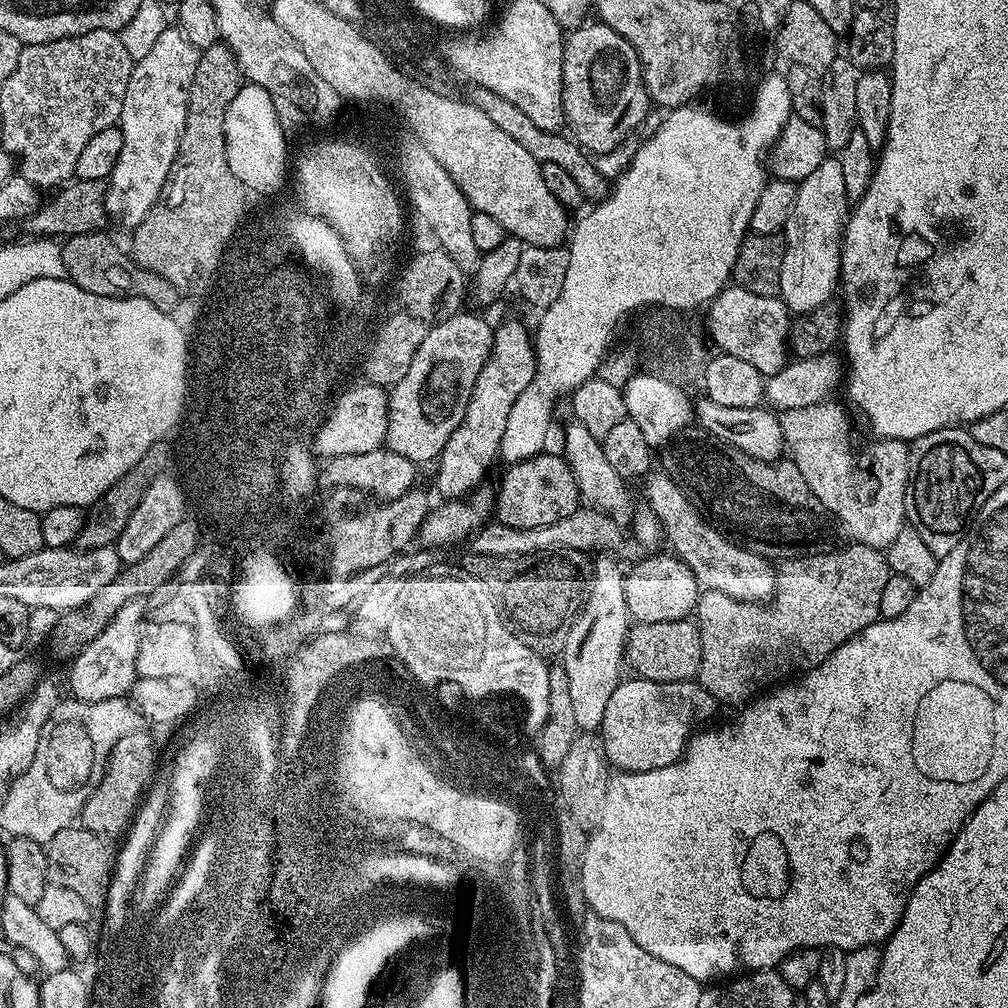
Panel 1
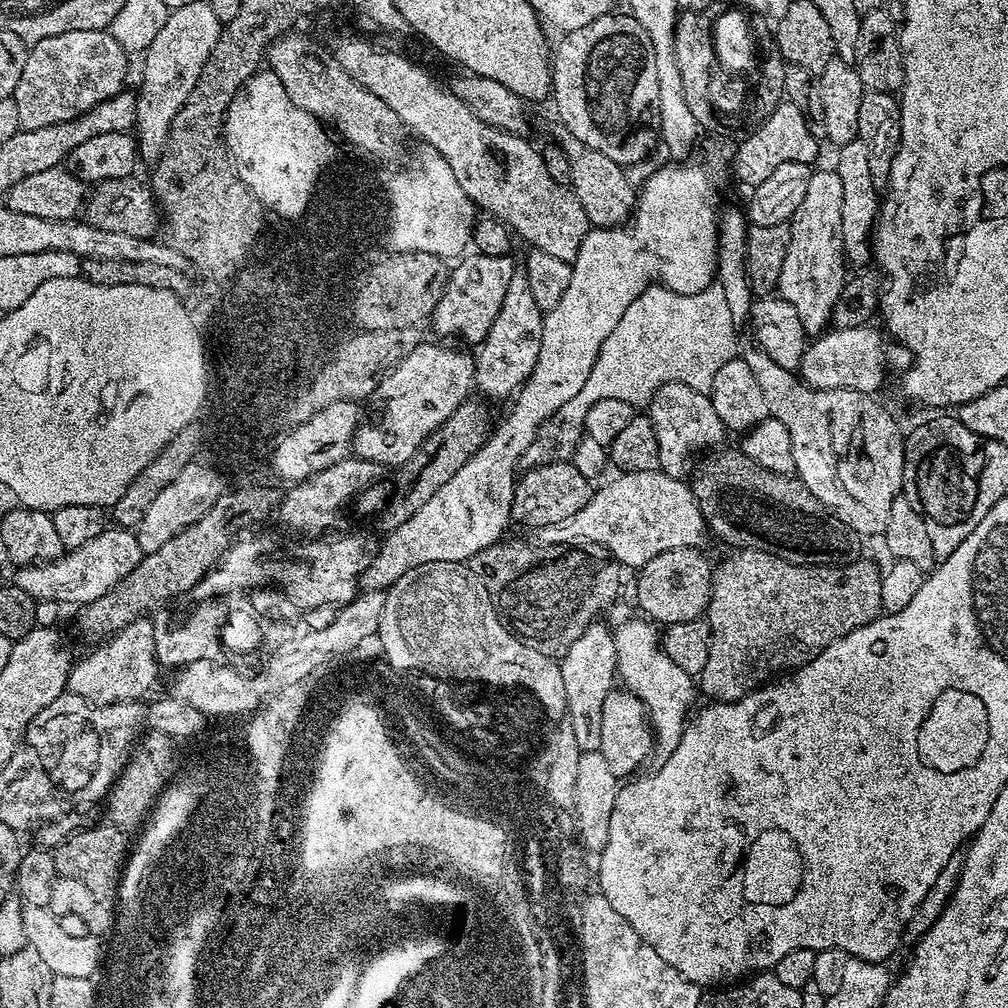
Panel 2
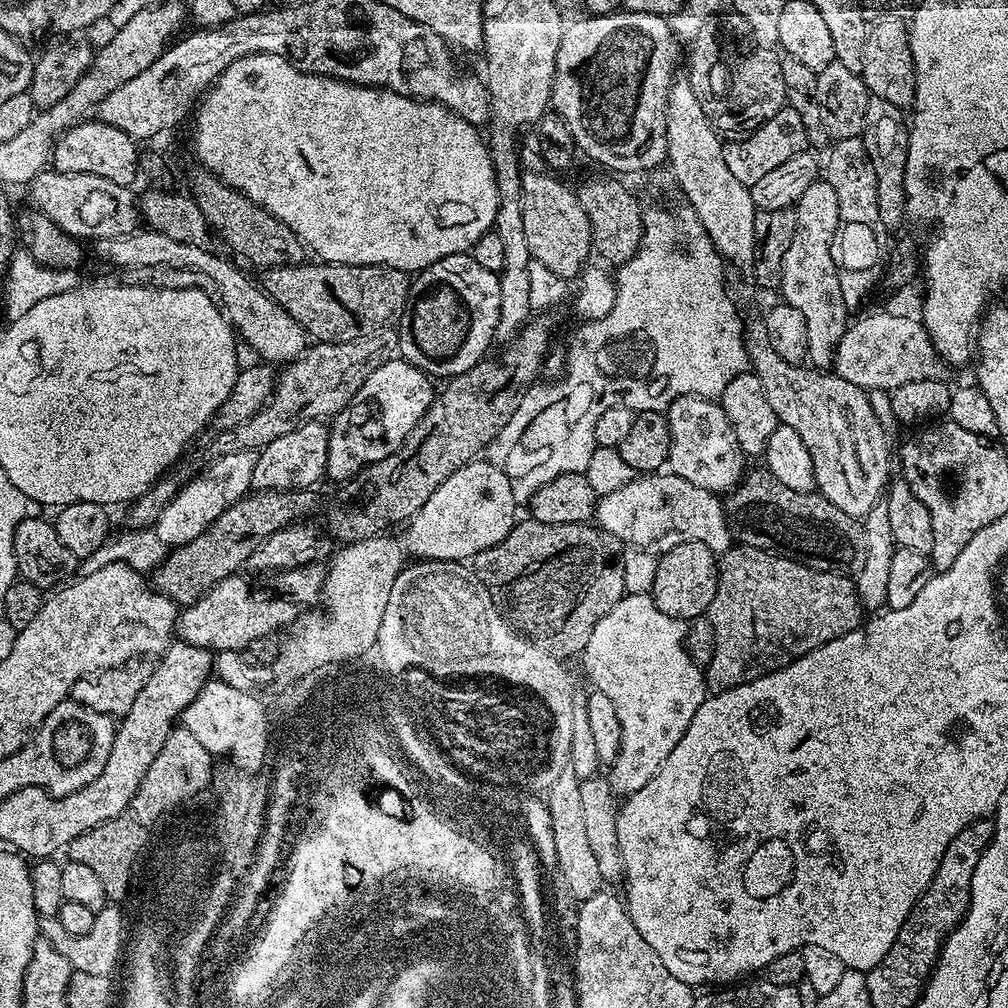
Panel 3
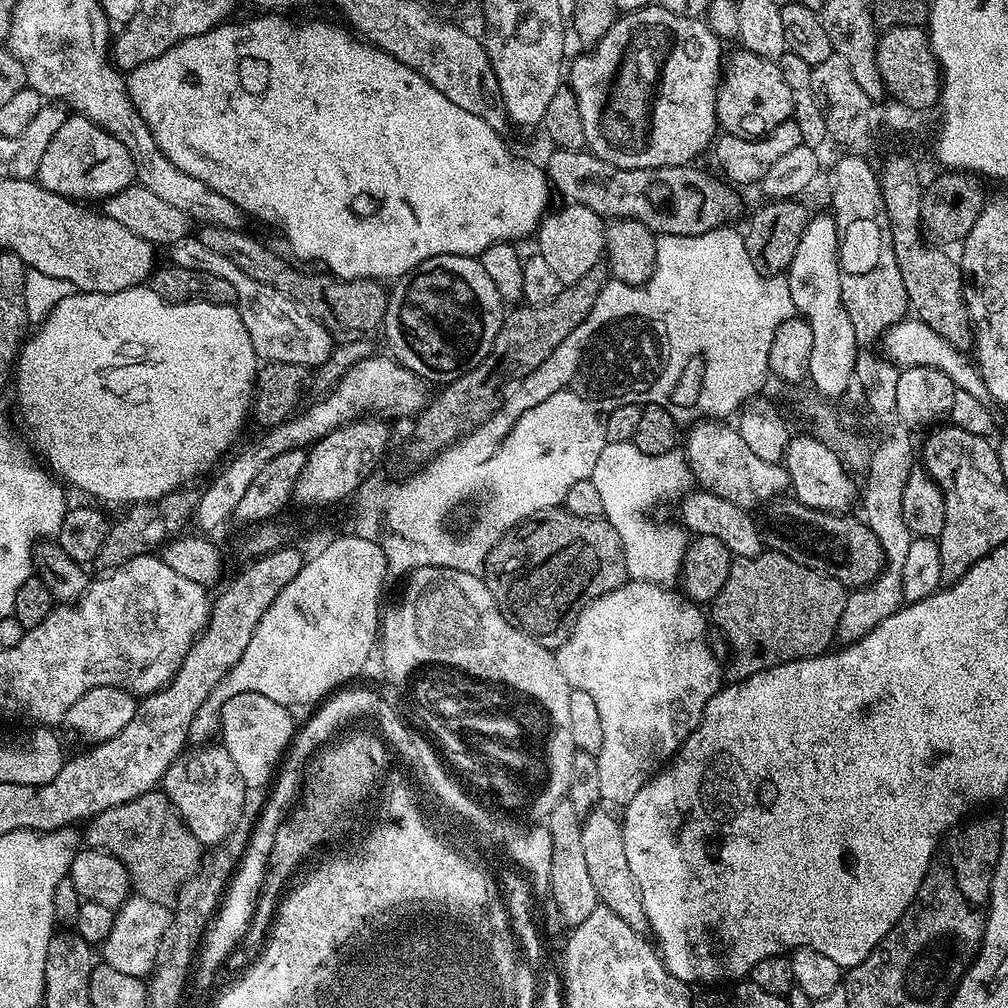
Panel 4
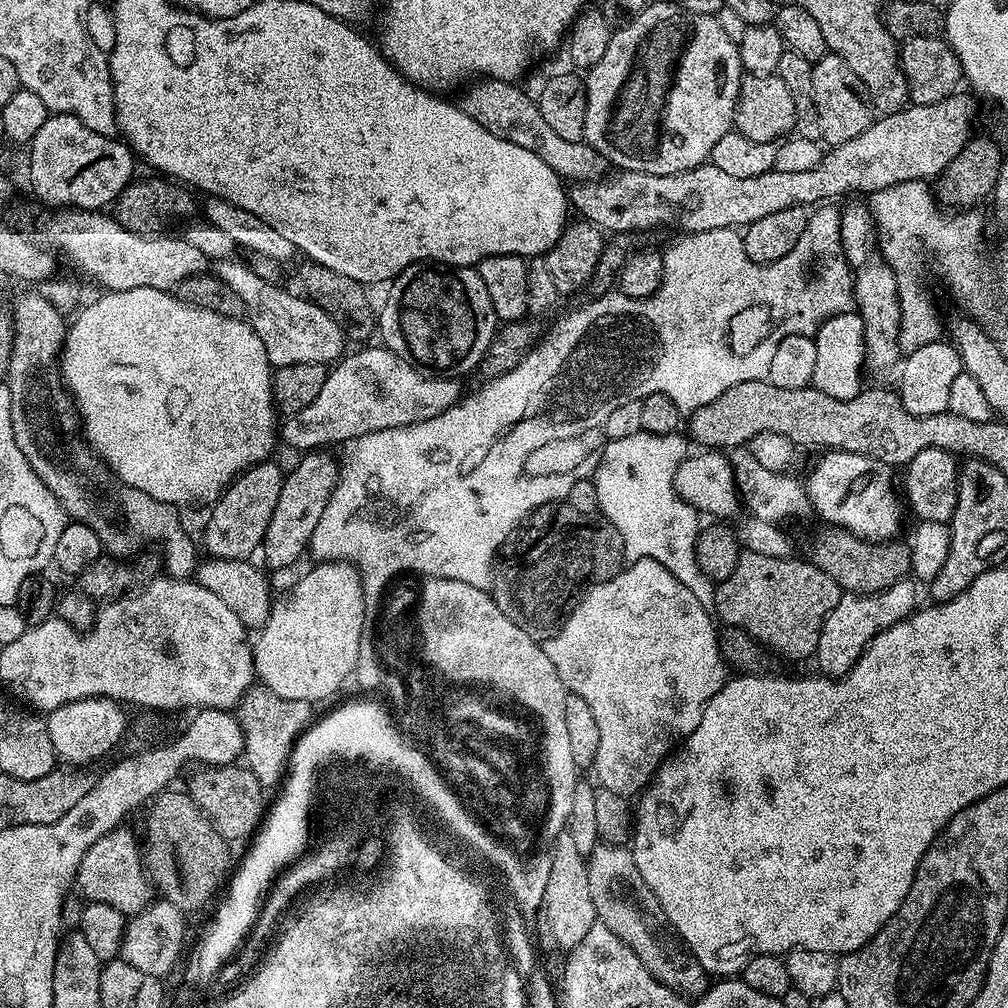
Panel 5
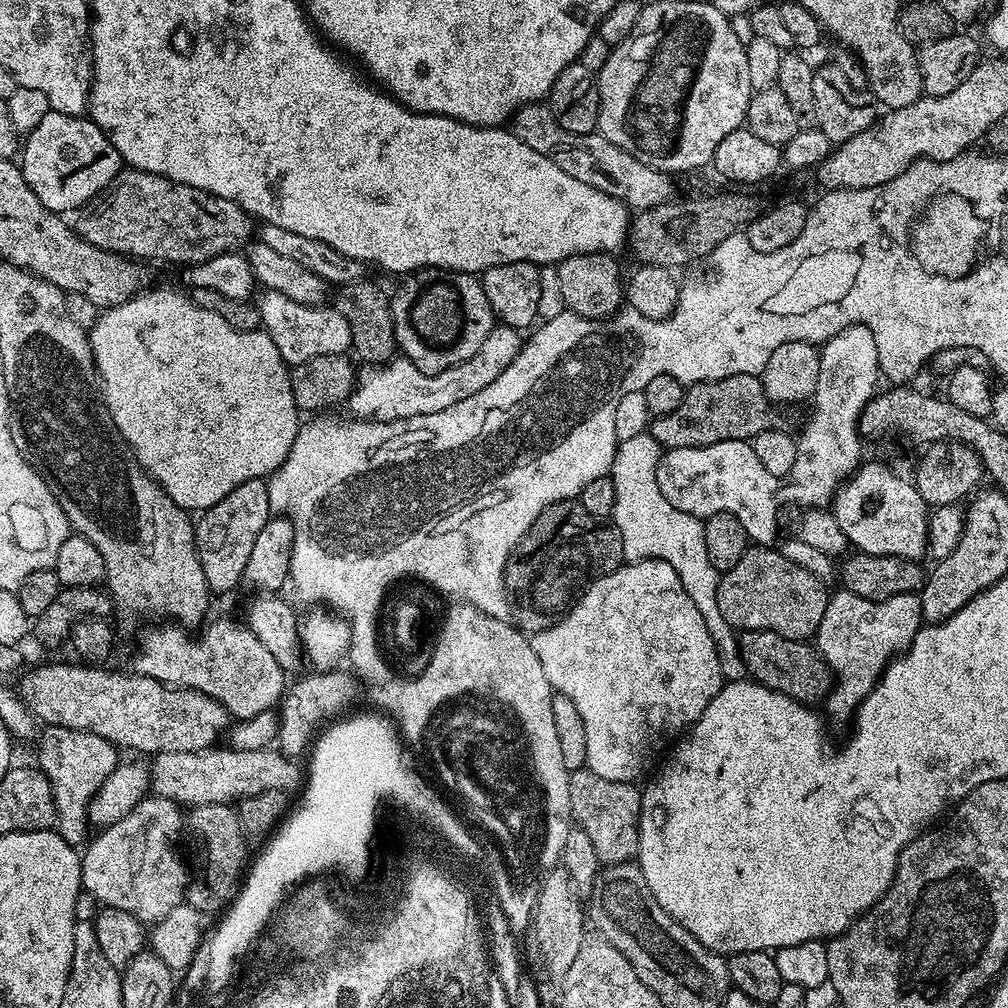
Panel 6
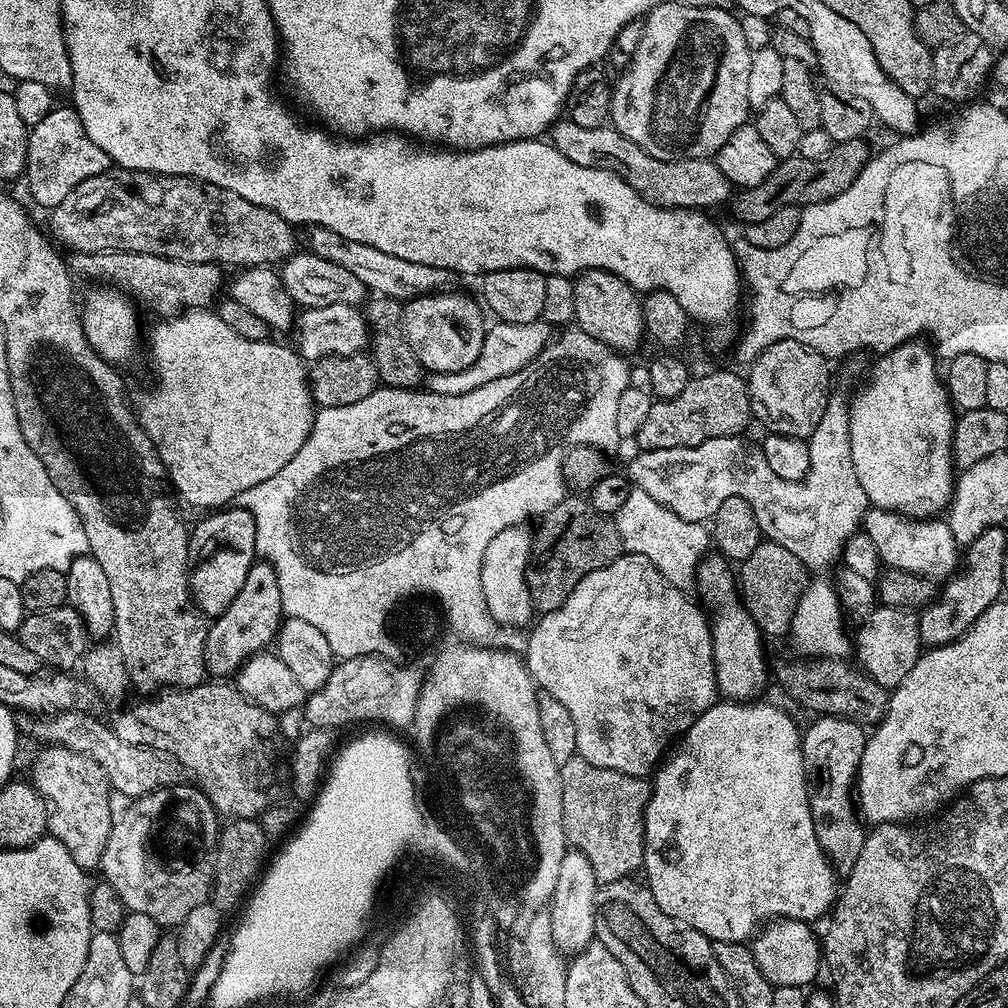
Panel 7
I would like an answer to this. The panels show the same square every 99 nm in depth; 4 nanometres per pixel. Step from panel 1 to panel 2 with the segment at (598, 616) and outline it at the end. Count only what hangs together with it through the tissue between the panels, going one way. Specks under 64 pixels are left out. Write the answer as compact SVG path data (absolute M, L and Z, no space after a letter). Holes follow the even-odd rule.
M603 622L591 624L582 638L578 638L578 642L566 650L559 665L562 686L566 690L566 722L574 729L574 739L581 752L598 752L602 742L602 701L608 692L613 691L618 680L613 629L608 629Z

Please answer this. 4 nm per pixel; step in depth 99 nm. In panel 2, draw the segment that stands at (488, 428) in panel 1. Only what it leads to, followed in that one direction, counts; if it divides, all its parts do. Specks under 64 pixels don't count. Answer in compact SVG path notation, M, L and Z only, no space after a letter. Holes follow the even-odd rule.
M517 266L502 298L502 310L498 310L494 326L490 326L486 338L474 352L476 361L474 384L478 392L480 388L481 397L489 401L504 399L507 401L527 382L534 370L534 362L538 362L538 350L542 350L544 317L545 313L540 311L538 302L534 302L530 281L524 277L523 267Z

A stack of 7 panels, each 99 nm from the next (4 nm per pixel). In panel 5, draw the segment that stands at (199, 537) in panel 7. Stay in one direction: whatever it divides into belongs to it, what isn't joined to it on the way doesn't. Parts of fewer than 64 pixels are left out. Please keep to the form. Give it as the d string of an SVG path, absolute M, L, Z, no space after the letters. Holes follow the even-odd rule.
M265 462L263 464L254 464L251 468L246 469L244 472L241 472L227 488L224 489L223 494L221 494L220 499L216 501L215 504L211 505L210 511L212 512L208 516L208 521L204 524L204 544L202 540L202 548L204 548L209 557L213 560L246 560L252 557L255 557L255 552L257 555L258 549L264 543L264 535L266 534L266 526L270 526L270 518L274 514L274 506L278 502L278 494L282 494L282 486L284 485L284 478L286 475L285 469L280 469L278 465L272 464L273 462Z

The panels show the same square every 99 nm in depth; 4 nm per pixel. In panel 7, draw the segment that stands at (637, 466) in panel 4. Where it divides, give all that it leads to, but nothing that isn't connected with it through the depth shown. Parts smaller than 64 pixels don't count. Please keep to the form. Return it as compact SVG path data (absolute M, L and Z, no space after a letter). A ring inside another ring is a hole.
M633 487L622 510L616 512L614 519L624 543L624 552L642 554L642 558L650 558L662 578L666 578L666 582L678 591L688 594L695 589L696 571L710 548L710 532L703 523L678 518L674 510L662 506L662 502L654 502L650 494L637 487Z

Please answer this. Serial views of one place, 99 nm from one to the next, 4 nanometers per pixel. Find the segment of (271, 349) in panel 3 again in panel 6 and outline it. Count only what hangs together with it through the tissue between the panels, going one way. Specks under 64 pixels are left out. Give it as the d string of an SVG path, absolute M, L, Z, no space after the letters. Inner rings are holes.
M267 290L261 291L259 296L255 306L260 311L263 331L267 332L274 346L278 346L278 354L282 354L285 364L295 366L322 354L344 354L352 348L350 326L334 307L302 305L284 294Z

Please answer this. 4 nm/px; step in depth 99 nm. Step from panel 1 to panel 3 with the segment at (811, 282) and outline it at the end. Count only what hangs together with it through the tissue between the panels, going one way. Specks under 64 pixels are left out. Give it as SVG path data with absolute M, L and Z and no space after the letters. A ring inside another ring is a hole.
M818 178L802 193L802 198L794 205L798 218L798 230L794 230L794 242L782 262L782 282L779 291L784 292L783 303L794 306L794 310L806 318L808 338L808 360L817 370L833 367L836 348L849 323L850 309L844 304L842 286L836 273L836 231L838 222L838 194L827 179Z

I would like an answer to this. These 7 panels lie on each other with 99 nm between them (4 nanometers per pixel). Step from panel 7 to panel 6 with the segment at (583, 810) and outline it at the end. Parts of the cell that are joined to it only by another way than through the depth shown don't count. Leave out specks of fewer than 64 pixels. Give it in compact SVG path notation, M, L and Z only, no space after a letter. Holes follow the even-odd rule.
M587 766L569 775L570 810L573 821L586 832L594 844L601 865L629 863L640 851L640 798L641 789L635 783L610 782L610 778L598 778Z

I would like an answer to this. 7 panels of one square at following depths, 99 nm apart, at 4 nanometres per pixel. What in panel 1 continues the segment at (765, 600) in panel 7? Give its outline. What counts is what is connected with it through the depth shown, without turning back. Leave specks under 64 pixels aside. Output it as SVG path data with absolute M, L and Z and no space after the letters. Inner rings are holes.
M848 542L845 548L836 546L830 552L783 561L776 568L776 593L765 603L742 602L718 590L701 591L694 613L702 644L698 682L721 705L744 706L765 690L787 681L791 672L803 674L818 667L838 646L881 619L882 589L889 575L888 557L881 549Z

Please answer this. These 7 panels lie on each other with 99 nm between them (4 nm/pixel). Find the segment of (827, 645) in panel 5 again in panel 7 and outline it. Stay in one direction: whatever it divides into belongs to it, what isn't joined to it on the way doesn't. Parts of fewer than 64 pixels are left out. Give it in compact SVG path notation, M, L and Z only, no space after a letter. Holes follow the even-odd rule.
M877 606L859 621L860 629L854 632L854 656L860 659L859 667L865 676L884 688L895 690L914 670L922 655L922 645L918 634L919 615L911 608L889 608ZM817 715L813 720L808 729L803 729L800 737L804 775L808 778L810 789L808 801L812 825L816 828L816 837L824 855L837 869L848 870L858 858L866 835L865 825L854 803L854 789L868 736L863 725L846 717Z

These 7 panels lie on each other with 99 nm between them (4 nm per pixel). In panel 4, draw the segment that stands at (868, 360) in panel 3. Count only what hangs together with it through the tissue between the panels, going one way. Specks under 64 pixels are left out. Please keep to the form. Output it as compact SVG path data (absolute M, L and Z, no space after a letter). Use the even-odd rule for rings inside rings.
M905 318L887 329L880 339L883 355L897 367L930 367L946 374L957 391L973 394L974 398L989 405L993 399L986 384L982 382L971 357L961 349L946 342L940 334L935 334L930 326L926 326L915 318Z

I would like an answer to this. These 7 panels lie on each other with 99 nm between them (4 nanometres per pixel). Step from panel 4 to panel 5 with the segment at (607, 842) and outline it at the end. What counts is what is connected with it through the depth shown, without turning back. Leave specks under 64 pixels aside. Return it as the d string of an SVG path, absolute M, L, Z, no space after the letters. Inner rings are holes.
M599 842L586 859L597 921L614 930L614 934L618 934L618 938L638 954L642 966L646 966L658 982L688 998L702 995L710 987L710 977L668 925L650 886L646 886L642 874L638 874L631 847Z

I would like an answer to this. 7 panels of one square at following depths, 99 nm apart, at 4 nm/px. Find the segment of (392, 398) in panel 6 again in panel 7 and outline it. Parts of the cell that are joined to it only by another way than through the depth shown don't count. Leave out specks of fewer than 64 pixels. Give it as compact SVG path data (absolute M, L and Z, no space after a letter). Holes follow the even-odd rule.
M543 320L526 322L525 324L506 324L496 322L485 331L482 350L466 370L454 370L453 372L438 372L429 375L426 380L426 388L429 392L437 392L443 396L454 394L470 394L470 390L478 390L478 386L486 386L486 382L494 382L503 376L518 374L530 362L536 360L538 354L547 346L549 340L553 339L554 328Z

